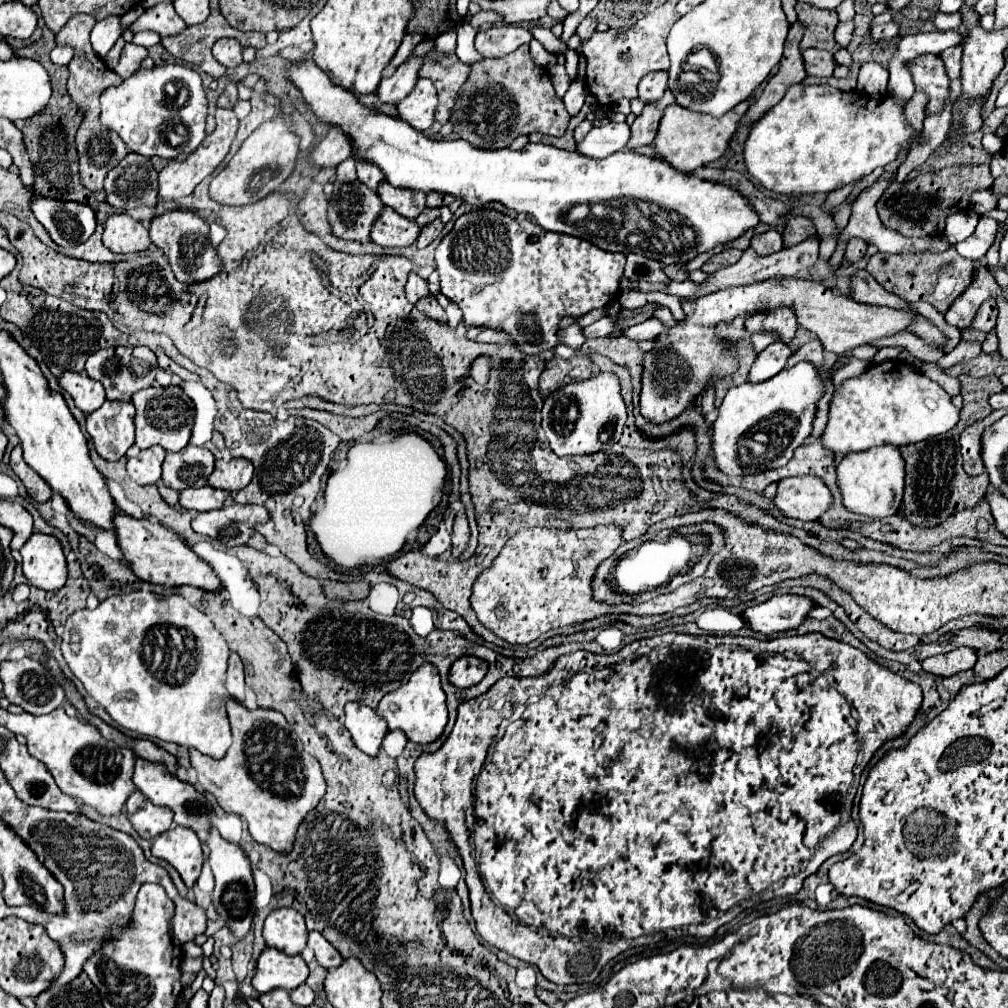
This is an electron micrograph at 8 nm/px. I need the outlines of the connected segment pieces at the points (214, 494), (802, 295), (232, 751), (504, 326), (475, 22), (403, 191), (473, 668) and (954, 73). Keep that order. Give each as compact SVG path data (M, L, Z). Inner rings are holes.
M203 486L203 488L187 488L187 490L183 490L179 502L187 510L209 512L209 510L223 508L225 498L227 498L227 492L225 490Z
M771 278L765 282L757 282L751 286L737 286L737 288L727 288L719 290L695 300L681 300L683 310L687 312L687 318L681 322L679 328L663 332L657 336L657 344L651 352L647 352L647 358L643 360L643 390L641 390L641 414L649 418L651 422L665 422L671 420L673 416L681 414L691 402L697 400L697 396L707 388L707 384L715 382L717 376L729 376L737 370L737 362L733 356L733 348L723 348L721 346L721 336L713 332L713 326L719 322L731 322L737 316L745 316L755 310L769 310L775 306L795 306L797 322L815 332L825 346L825 350L831 350L835 354L845 354L855 350L857 346L871 344L873 340L879 338L889 338L899 332L907 332L909 324L919 316L915 310L895 310L895 308L885 308L885 306L869 306L869 304L859 304L855 300L849 300L843 294L833 294L827 286L819 282L807 282L801 278Z
M229 698L227 714L229 714L229 722L233 728L233 744L221 760L213 760L197 752L195 748L189 750L191 766L197 770L197 780L205 792L211 792L217 798L219 806L225 812L239 814L243 820L247 820L249 834L253 836L253 840L267 844L277 852L289 852L293 846L295 830L299 822L307 816L307 812L311 812L319 804L319 800L325 794L325 780L323 780L319 762L311 758L307 752L303 752L301 740L291 730L291 726L287 724L281 712L267 710L267 708L249 710L241 702Z
M481 208L471 210L455 220L453 230L437 246L435 264L441 280L441 294L463 310L463 320L467 326L505 330L513 336L519 348L537 346L523 352L541 354L543 350L553 350L559 344L557 330L563 316L581 316L593 308L605 308L605 304L617 296L625 254L605 252L587 240L547 232L529 220L517 222L503 212Z
M481 10L480 12L472 16L469 23L476 31L478 31L479 25L482 25L483 23L490 22L492 24L495 24L501 21L502 16L500 14Z
M381 180L377 192L385 206L391 206L405 218L415 220L421 210L425 208L425 194L423 192L409 192L409 188L393 188L387 180Z
M461 656L461 660L457 660L449 672L449 680L459 686L459 688L469 688L475 686L483 680L483 676L489 672L487 670L489 664L485 664L485 660L477 658L477 656Z
M953 46L953 48L949 48L949 50L945 50L941 54L941 58L947 64L949 78L957 78L961 74L961 56L963 56L963 48L961 46Z

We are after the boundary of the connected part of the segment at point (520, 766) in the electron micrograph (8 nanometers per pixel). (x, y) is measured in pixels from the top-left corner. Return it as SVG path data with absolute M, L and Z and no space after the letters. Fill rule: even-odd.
M673 632L653 636L653 638L635 640L631 644L625 644L619 652L613 652L613 654L593 654L593 652L587 652L587 650L579 650L579 652L573 652L573 654L563 654L563 656L557 658L557 662L551 666L549 672L545 672L543 676L537 676L537 678L504 677L487 694L461 702L455 728L449 734L449 738L443 742L443 746L433 754L421 754L415 762L415 774L417 774L415 796L421 804L421 808L433 820L445 822L451 838L455 840L455 844L461 852L461 858L463 858L463 864L465 864L465 870L467 870L465 882L467 882L469 896L471 896L471 910L473 910L473 918L477 922L477 932L491 946L495 946L495 948L499 948L499 950L503 950L503 952L507 952L507 954L511 954L511 956L515 956L523 962L529 962L529 964L537 966L541 970L541 974L555 984L593 982L599 976L601 968L609 960L619 956L621 952L625 952L629 948L635 948L635 946L651 944L651 942L657 942L657 940L663 938L661 934L655 934L655 932L697 924L693 928L687 928L687 934L697 936L697 938L705 936L708 939L721 926L730 922L739 914L739 910L741 910L739 904L743 900L753 898L753 896L763 896L767 892L773 896L773 892L775 892L775 884L773 883L785 878L785 876L789 876L789 880L785 880L785 884L781 884L781 888L777 888L777 896L797 894L803 886L803 880L809 874L817 872L817 868L823 864L823 860L827 860L829 856L847 852L851 848L851 844L855 842L857 826L851 818L847 822L841 822L841 828L835 828L839 824L839 800L845 794L856 795L862 772L874 753L885 741L905 732L905 726L913 720L913 716L919 710L921 700L923 700L919 684L915 684L915 682L895 674L893 670L881 666L879 662L871 660L859 648L853 648L851 644L845 644L845 642L839 642L839 640L833 640L833 638L825 638L819 632L807 634L807 636L773 638L773 640L758 640L753 637L729 635L708 636L708 642L703 640L705 638L703 635L691 636L691 634L679 634L679 632L675 632L673 636L671 634ZM512 689L517 694L515 693L514 697L508 698L506 701L505 692L508 693ZM537 694L543 694L543 696L537 702L529 704L519 720L509 724L505 736L495 744L495 748L491 750L491 754L487 756L487 762L485 762L485 752L489 750L493 743L498 726L503 718L509 718L512 715L516 706L511 701L517 700L517 703L524 704L529 696ZM751 716L759 718L761 760L751 760ZM857 734L859 734L861 748L855 767ZM472 806L475 808L475 828L472 837L470 837L468 828L465 828L465 812ZM801 860L803 862L809 860L809 864L805 864L805 868L799 872L801 864L803 864ZM481 878L483 882L487 882L487 890L491 892L491 896L499 904L503 904L511 912L515 912L519 920L513 920L503 908L493 904L493 900L489 898L485 888L481 888ZM527 924L529 926L545 926L547 930L559 932L563 936L551 936L545 930L529 928ZM609 934L619 934L619 938L597 940L597 942L593 942L593 948L585 948L585 942L581 942L581 940L567 938L567 936L579 936L583 940L589 940L593 936L595 938L607 938ZM645 934L655 934L655 938L645 936Z

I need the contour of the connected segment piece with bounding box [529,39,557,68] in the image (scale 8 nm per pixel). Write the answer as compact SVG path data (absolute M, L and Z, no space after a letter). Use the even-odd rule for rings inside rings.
M533 39L529 46L532 46L533 59L537 59L535 64L550 68L557 63L557 55L546 51L536 39Z

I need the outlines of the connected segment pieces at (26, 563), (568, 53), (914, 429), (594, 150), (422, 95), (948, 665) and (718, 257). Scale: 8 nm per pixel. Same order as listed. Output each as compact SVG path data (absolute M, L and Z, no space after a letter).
M35 532L21 548L23 574L31 586L43 590L59 590L67 582L67 562L63 548L55 536Z
M567 49L566 51L562 52L566 57L566 69L570 81L572 82L575 78L576 71L578 69L578 56L575 50Z
M893 360L869 366L861 376L849 378L843 388L835 392L821 440L833 456L869 450L879 444L905 446L946 434L957 424L959 415L960 410L952 404L951 396L939 384L917 368Z
M607 122L603 126L595 126L583 142L577 142L577 152L591 158L607 158L613 152L625 150L629 142L629 124Z
M421 78L415 90L409 96L405 96L405 100L397 102L401 118L417 130L431 128L435 106L437 106L437 92L427 78Z
M955 648L953 652L925 658L921 666L925 672L937 674L937 676L953 676L957 672L973 668L975 662L977 662L977 654L973 648Z
M727 248L727 250L723 250L721 254L715 254L701 270L705 270L705 272L717 272L719 268L723 268L723 266L729 266L729 264L735 264L737 260L741 258L741 250L737 250L737 248Z

